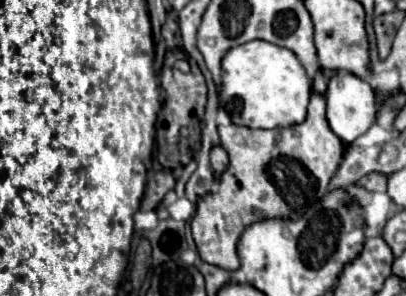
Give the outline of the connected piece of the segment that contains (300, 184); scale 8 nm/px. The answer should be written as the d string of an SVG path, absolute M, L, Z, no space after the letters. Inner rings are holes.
M313 92L307 110L307 118L301 124L285 126L285 128L273 128L273 130L253 130L243 126L219 126L221 146L229 154L229 168L219 178L219 192L207 194L199 198L197 202L197 214L191 222L191 232L197 244L197 250L201 258L209 264L221 266L229 272L239 270L241 260L237 254L237 242L247 226L267 220L267 218L287 218L287 220L299 220L305 214L305 196L307 196L307 208L321 200L327 194L329 180L337 172L345 146L343 142L331 132L327 120L325 120L325 96Z

